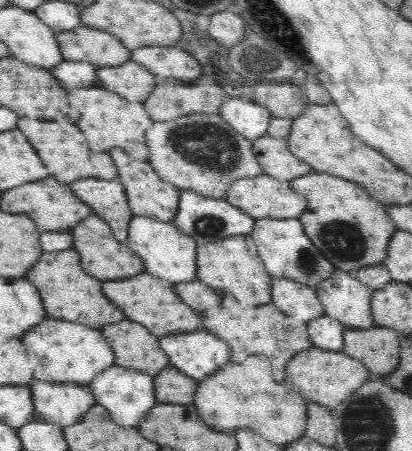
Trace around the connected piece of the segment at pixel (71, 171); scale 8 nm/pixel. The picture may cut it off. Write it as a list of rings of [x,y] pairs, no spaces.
[[[21,118],[17,128],[23,128],[23,134],[31,144],[35,144],[35,150],[39,152],[39,158],[43,164],[47,164],[51,176],[63,182],[73,182],[79,178],[103,178],[103,180],[113,180],[117,176],[117,166],[113,164],[111,156],[105,152],[91,154],[87,148],[87,138],[85,134],[75,126],[75,124],[55,124],[51,120],[29,120]]]

